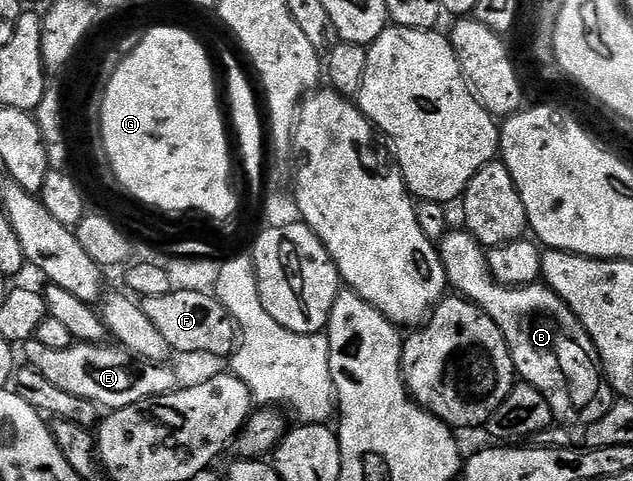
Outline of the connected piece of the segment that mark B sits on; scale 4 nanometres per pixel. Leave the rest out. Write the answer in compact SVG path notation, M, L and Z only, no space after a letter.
M450 231L439 242L441 262L445 274L449 276L450 286L465 300L478 305L490 319L503 331L513 356L513 366L517 368L518 378L526 385L534 385L547 399L554 418L565 427L584 427L603 419L607 415L609 406L615 400L615 394L601 368L597 349L587 335L583 323L563 303L559 294L544 283L510 287L500 285L489 273L489 259L486 250L469 232Z

